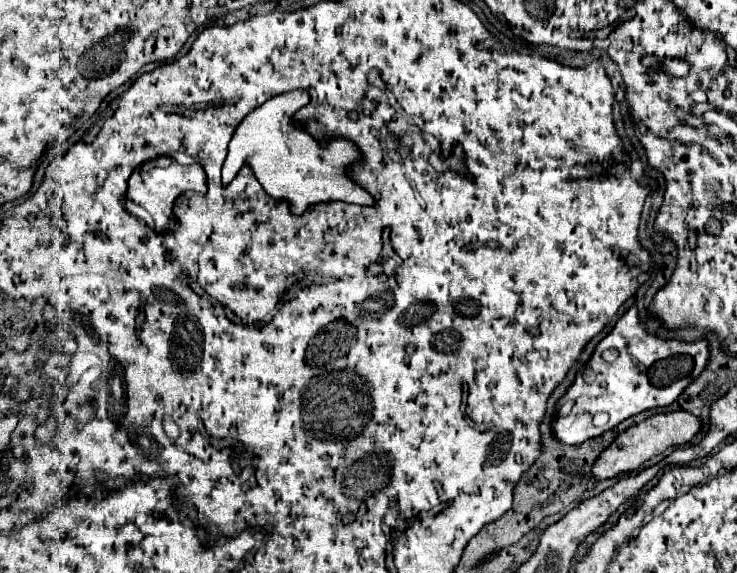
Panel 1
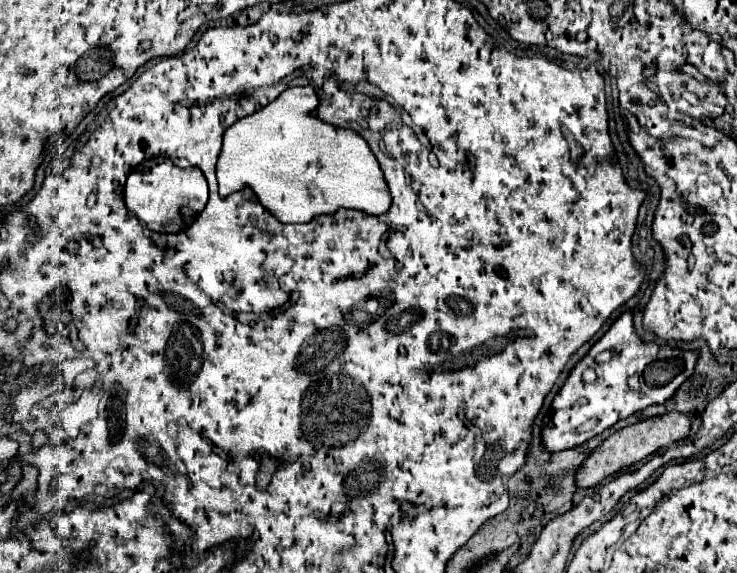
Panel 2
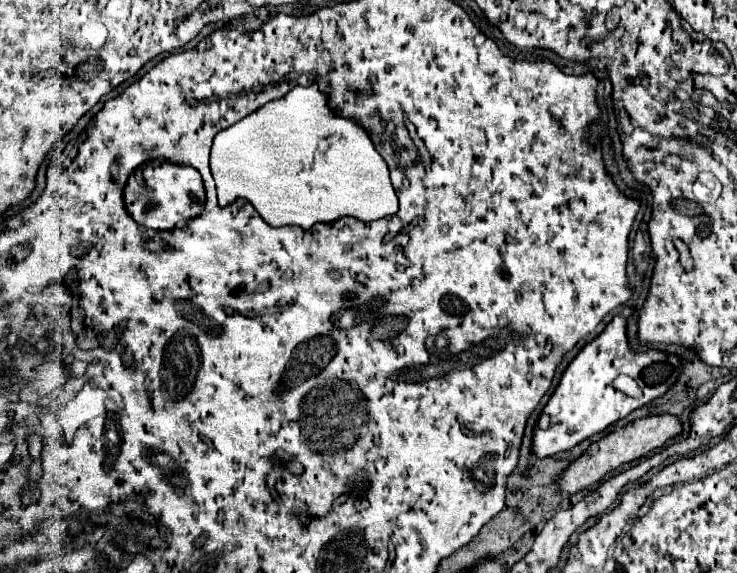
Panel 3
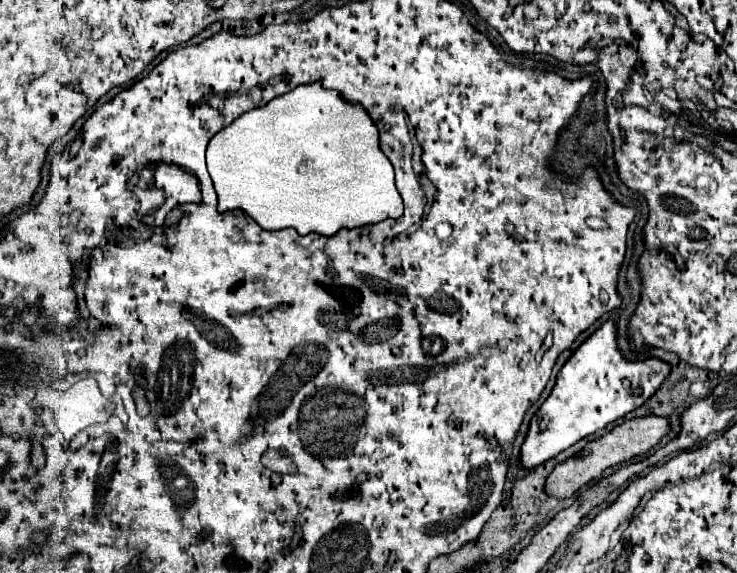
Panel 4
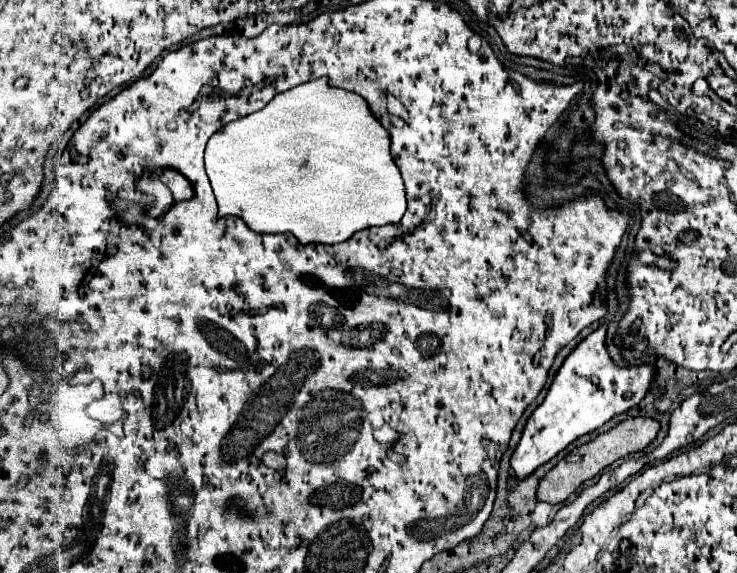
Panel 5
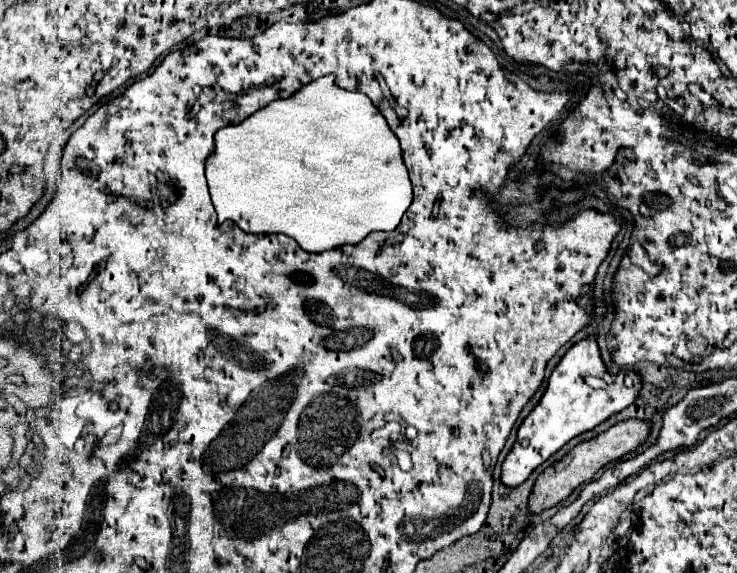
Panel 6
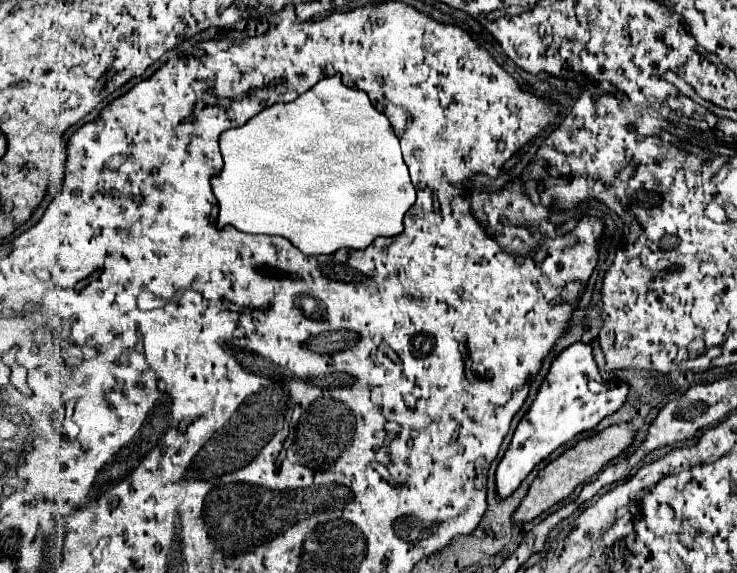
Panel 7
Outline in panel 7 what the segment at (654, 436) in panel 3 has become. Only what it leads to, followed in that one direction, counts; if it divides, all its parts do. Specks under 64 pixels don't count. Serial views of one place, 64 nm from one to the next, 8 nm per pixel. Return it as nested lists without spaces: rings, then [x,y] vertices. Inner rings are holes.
[[[622,422],[622,424],[614,424],[586,440],[580,440],[576,446],[572,446],[570,450],[566,450],[562,456],[558,456],[554,462],[550,462],[544,470],[538,472],[536,480],[532,482],[526,498],[522,500],[520,508],[516,510],[516,514],[512,516],[514,522],[530,522],[536,516],[540,516],[542,512],[546,512],[550,506],[554,506],[556,502],[568,498],[574,488],[578,484],[588,482],[592,476],[596,476],[610,460],[614,460],[616,456],[620,456],[626,448],[632,446],[636,438],[636,428],[632,422]]]

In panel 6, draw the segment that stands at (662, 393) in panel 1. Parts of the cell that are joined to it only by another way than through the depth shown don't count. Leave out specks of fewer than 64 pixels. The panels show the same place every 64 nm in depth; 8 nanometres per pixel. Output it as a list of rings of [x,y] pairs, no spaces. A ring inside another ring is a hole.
[[[598,334],[576,342],[564,354],[560,364],[552,372],[542,400],[528,414],[528,418],[520,424],[518,440],[502,464],[502,482],[506,486],[514,488],[522,484],[542,462],[546,462],[552,454],[556,454],[572,438],[596,428],[598,424],[608,420],[612,414],[618,414],[624,408],[628,408],[632,402],[636,402],[640,388],[642,388],[640,376],[632,370],[610,374],[610,370],[606,368],[600,356],[600,348],[596,340],[598,340]],[[588,376],[604,380],[606,388],[588,386],[586,382]]]

